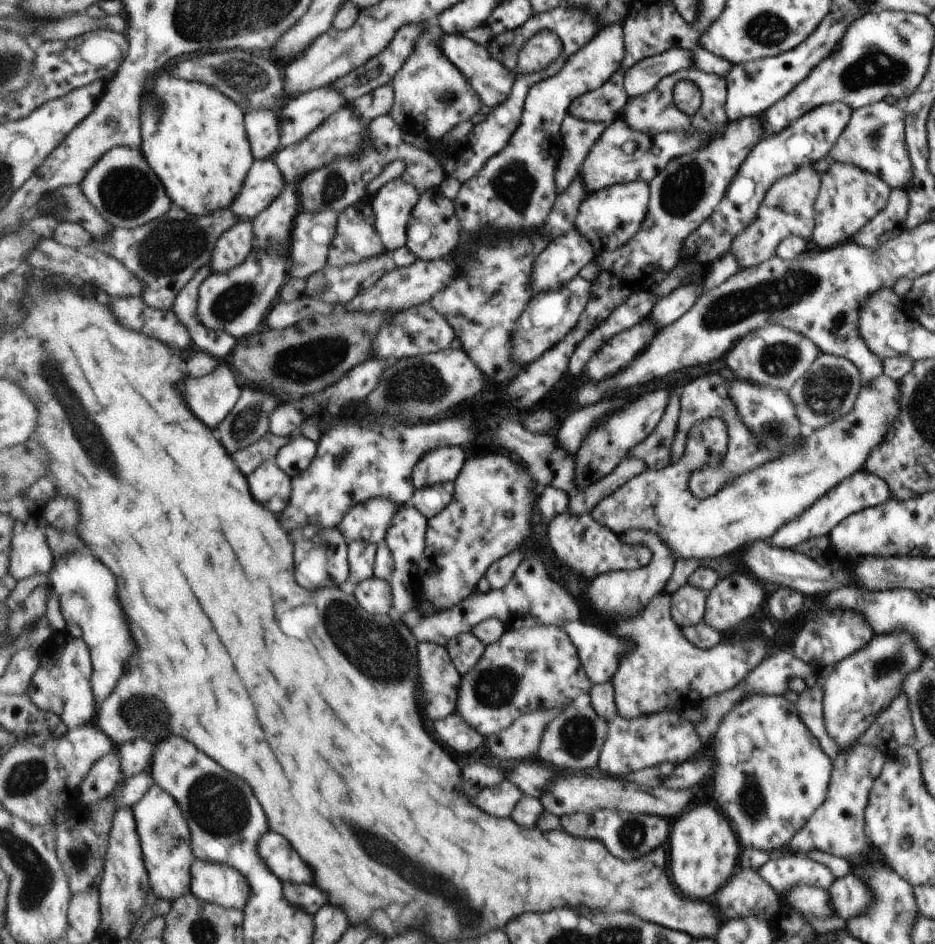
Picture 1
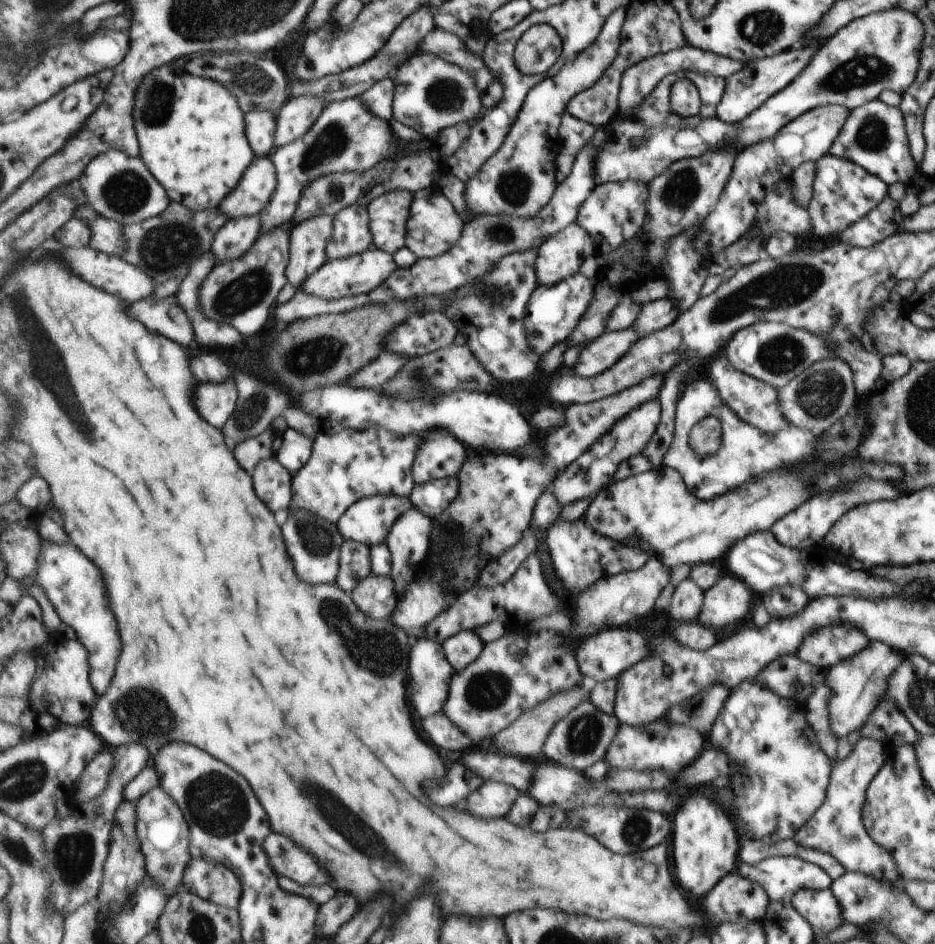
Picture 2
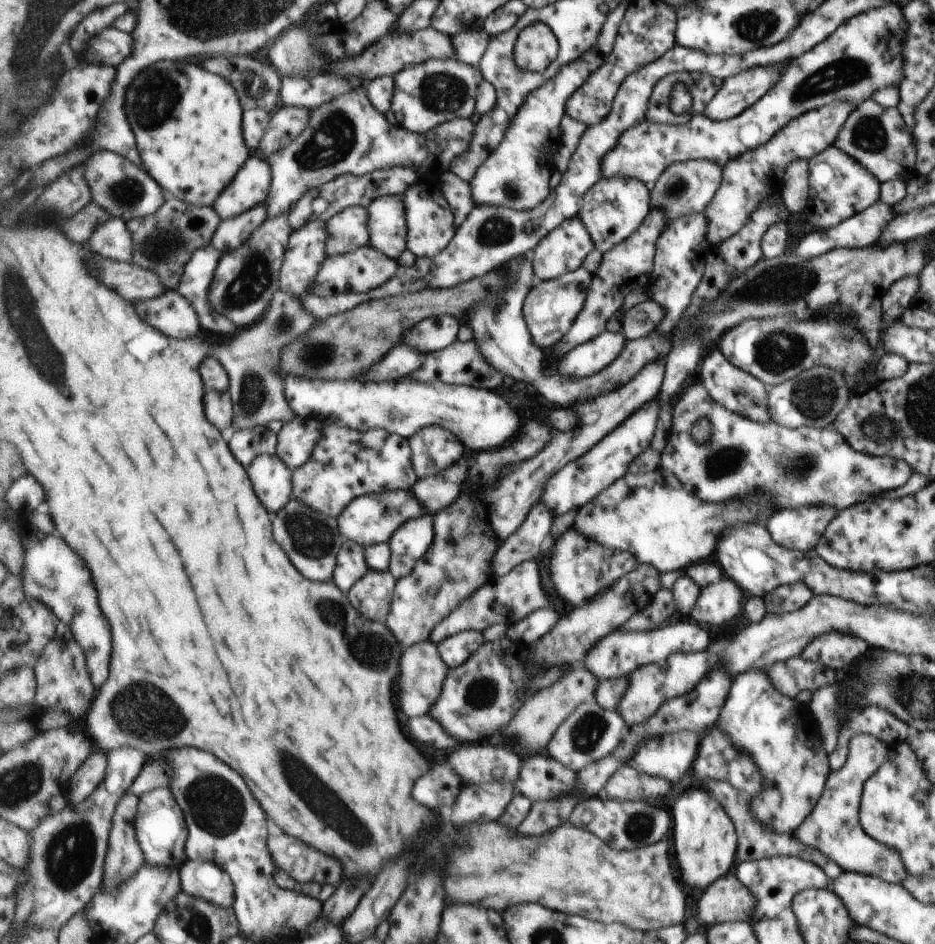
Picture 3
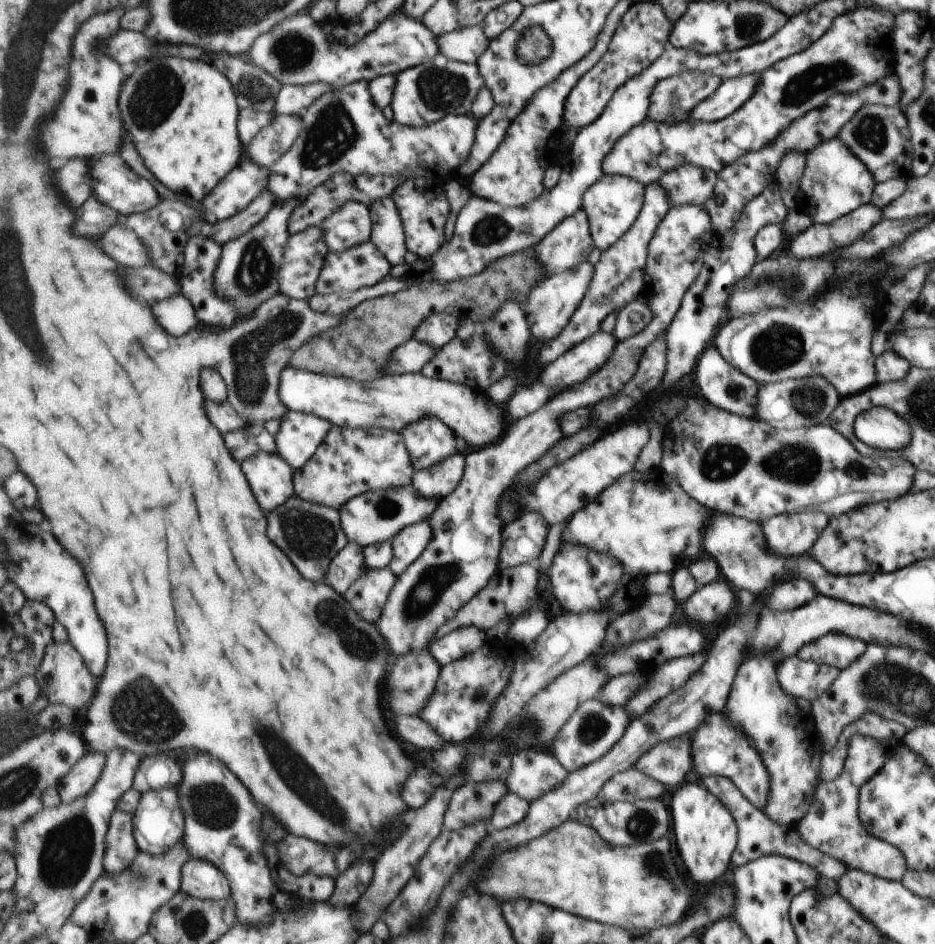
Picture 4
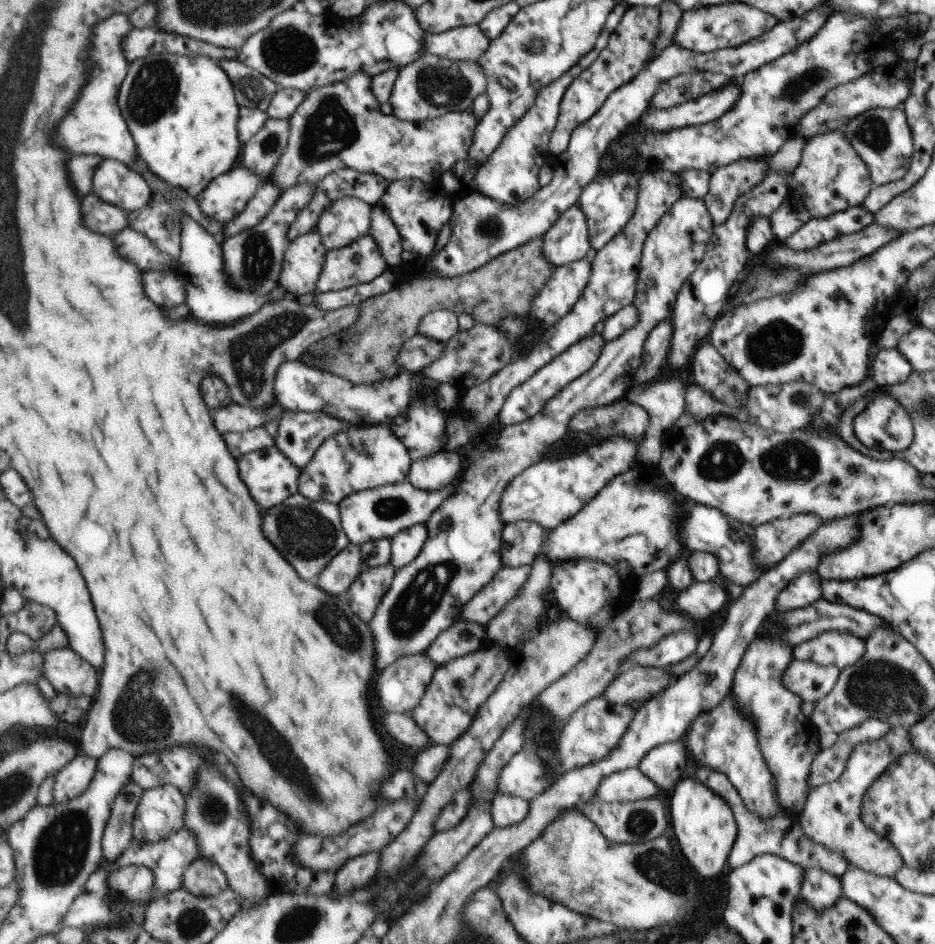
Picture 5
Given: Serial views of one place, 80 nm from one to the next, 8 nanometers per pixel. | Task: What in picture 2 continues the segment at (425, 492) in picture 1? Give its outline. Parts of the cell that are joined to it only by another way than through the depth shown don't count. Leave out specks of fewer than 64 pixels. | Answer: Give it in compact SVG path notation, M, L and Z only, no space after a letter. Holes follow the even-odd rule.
M445 478L433 482L417 484L410 496L414 506L435 520L444 514L449 504L459 494L459 480Z

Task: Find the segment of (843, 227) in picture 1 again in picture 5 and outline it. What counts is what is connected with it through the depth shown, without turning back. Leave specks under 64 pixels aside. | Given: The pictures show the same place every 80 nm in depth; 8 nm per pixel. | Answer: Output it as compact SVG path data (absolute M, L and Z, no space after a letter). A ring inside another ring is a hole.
M839 130L814 136L804 142L799 164L789 176L788 196L801 202L811 218L825 219L836 212L863 204L873 187L868 167L857 156L843 131Z

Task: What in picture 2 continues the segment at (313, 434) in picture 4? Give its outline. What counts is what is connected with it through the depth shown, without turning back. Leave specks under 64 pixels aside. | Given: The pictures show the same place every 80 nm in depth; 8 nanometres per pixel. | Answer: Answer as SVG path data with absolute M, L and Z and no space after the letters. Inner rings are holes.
M294 428L282 432L281 436L283 444L274 456L295 476L312 458L315 441Z

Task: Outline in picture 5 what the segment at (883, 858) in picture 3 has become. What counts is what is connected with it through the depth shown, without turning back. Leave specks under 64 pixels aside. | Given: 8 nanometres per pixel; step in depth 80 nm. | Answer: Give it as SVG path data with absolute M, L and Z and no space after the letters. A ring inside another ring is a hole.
M900 726L891 727L880 739L855 744L849 753L843 774L835 781L813 787L808 792L805 807L796 818L802 833L812 843L842 856L849 866L880 877L893 878L904 866L900 853L885 837L879 836L863 824L859 815L860 804L865 789L891 763L895 763L898 756L911 750L913 748L908 731Z

